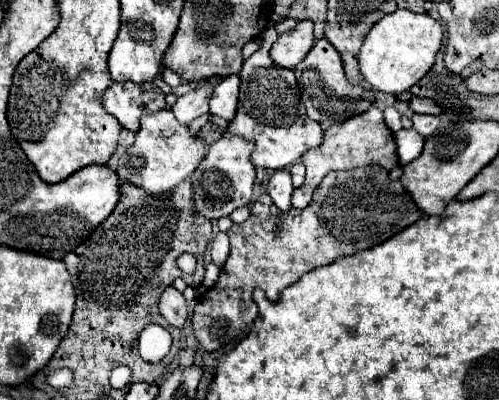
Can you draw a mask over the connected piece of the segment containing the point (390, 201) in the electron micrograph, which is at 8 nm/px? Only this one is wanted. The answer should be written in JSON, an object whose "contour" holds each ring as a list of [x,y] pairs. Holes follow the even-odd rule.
{"contour":[[[378,166],[330,172],[316,188],[312,202],[302,210],[292,206],[288,214],[280,212],[268,194],[262,194],[250,204],[250,218],[228,230],[230,256],[220,270],[218,282],[200,296],[202,300],[192,310],[192,330],[198,346],[204,352],[218,350],[256,320],[258,306],[252,298],[256,286],[266,292],[268,300],[278,300],[280,292],[304,272],[374,248],[420,216],[402,184],[390,182],[388,172]],[[250,236],[256,236],[256,242],[250,242]]]}

